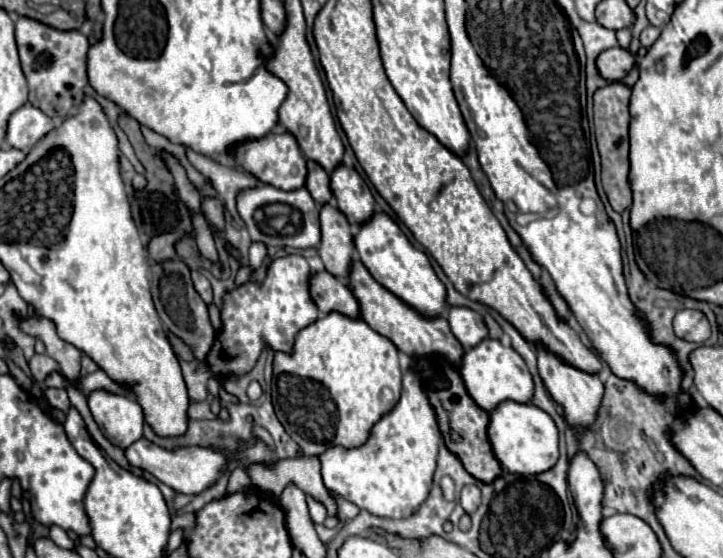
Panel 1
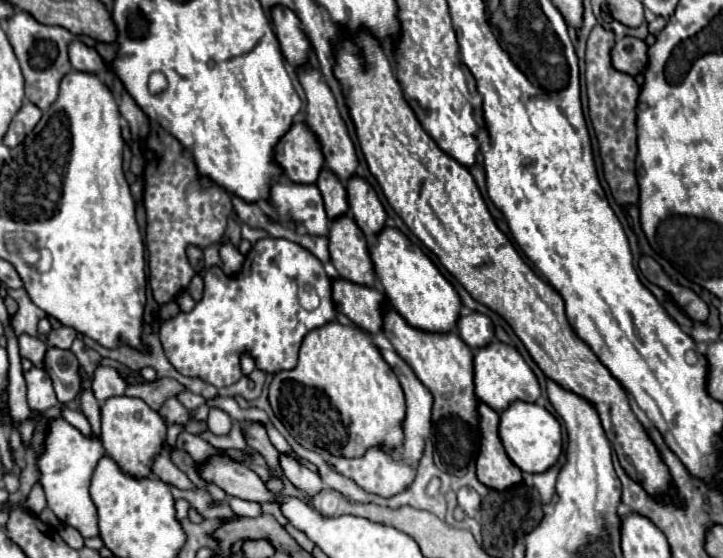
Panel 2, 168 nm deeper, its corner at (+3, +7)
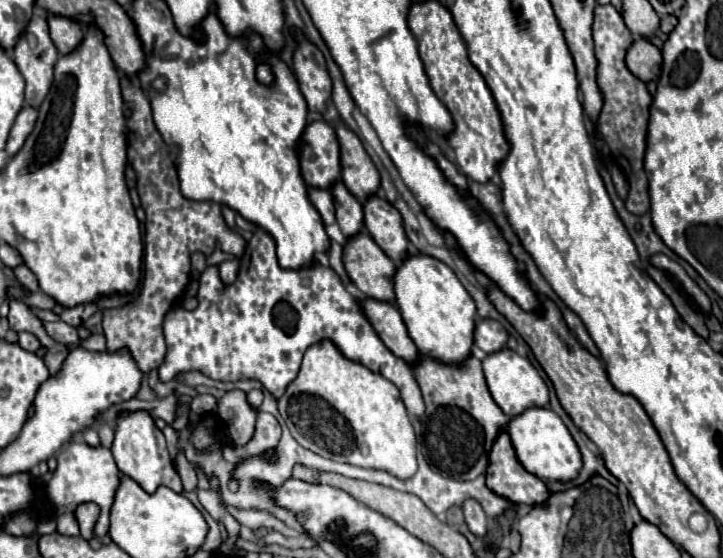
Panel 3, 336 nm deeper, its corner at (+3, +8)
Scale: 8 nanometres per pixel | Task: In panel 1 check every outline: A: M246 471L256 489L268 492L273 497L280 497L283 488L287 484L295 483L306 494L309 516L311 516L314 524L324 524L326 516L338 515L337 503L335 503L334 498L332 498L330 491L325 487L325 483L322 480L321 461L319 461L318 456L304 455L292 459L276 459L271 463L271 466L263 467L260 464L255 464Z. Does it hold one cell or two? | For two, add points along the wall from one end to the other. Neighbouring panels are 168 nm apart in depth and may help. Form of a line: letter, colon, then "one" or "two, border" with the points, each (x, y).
A: two, border (306, 495), (308, 494), (318, 499), (324, 505), (328, 514)

